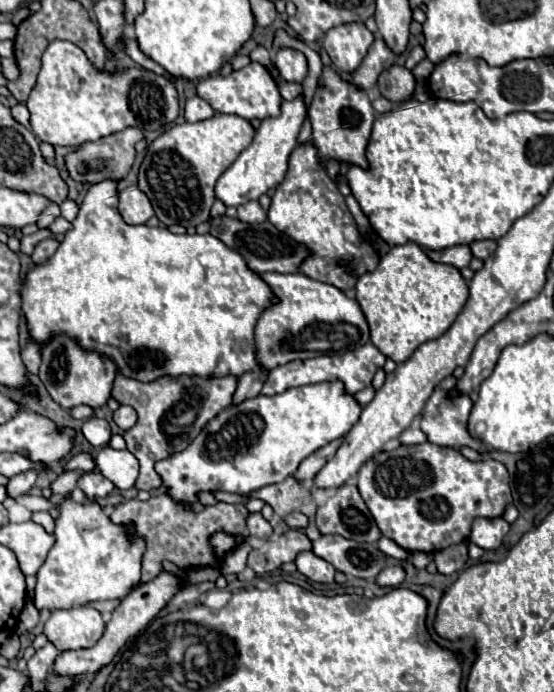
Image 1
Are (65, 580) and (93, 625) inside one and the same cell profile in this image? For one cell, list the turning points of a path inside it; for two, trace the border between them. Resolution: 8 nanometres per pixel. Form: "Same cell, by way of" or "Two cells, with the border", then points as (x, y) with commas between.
Two cells, with the border (52, 613), (56, 611), (67, 611), (71, 608), (76, 608), (79, 606), (90, 605)

